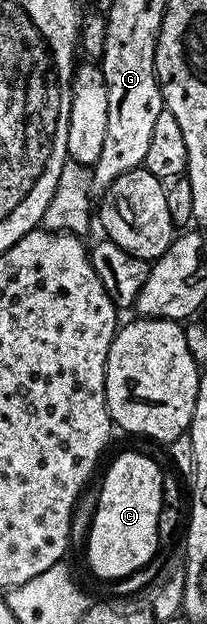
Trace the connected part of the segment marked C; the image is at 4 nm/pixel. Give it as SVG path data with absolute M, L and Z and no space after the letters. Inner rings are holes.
M129 450L109 466L101 482L93 527L89 530L89 566L101 578L129 578L159 551L157 525L161 511L163 470L153 458Z

